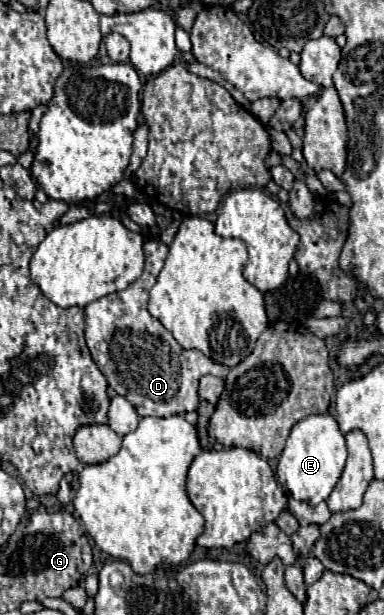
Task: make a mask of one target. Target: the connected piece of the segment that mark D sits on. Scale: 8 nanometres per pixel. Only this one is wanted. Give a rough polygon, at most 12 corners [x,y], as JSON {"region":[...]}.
{"region":[[167,244],[85,306],[85,340],[109,388],[143,418],[195,410],[199,378],[227,366],[183,350],[149,314]]}

